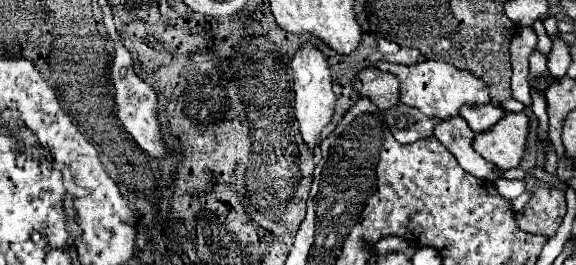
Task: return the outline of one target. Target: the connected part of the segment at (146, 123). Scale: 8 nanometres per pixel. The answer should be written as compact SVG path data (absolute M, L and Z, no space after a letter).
M118 34L110 36L112 40L112 68L110 68L110 80L114 86L114 100L116 100L116 114L122 120L124 130L136 140L136 144L148 152L152 158L162 158L164 156L164 142L160 140L160 122L158 122L158 98L146 82L142 82L134 70L132 70L132 58L130 52L122 46Z

